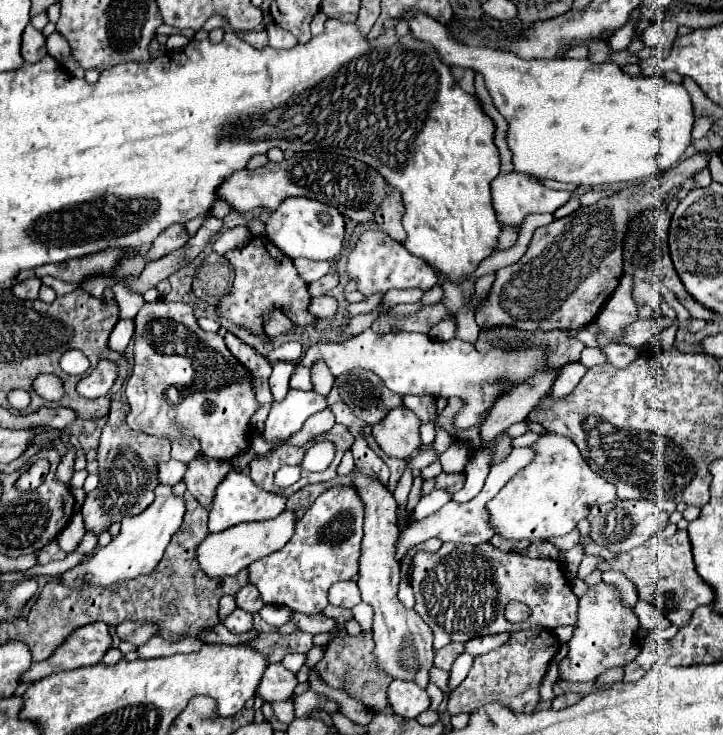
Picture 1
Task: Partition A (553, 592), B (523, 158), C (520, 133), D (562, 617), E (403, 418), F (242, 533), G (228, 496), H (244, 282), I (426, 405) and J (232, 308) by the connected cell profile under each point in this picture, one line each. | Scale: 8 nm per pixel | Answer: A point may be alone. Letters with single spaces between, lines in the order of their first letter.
A D
B C
E
F
G
H J
I

